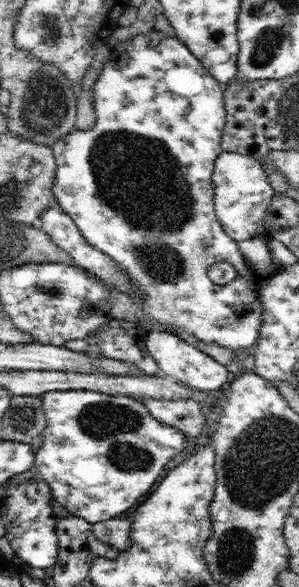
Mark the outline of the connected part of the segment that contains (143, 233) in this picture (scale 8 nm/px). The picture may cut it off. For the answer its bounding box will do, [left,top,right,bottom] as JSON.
[52,32,262,348]

